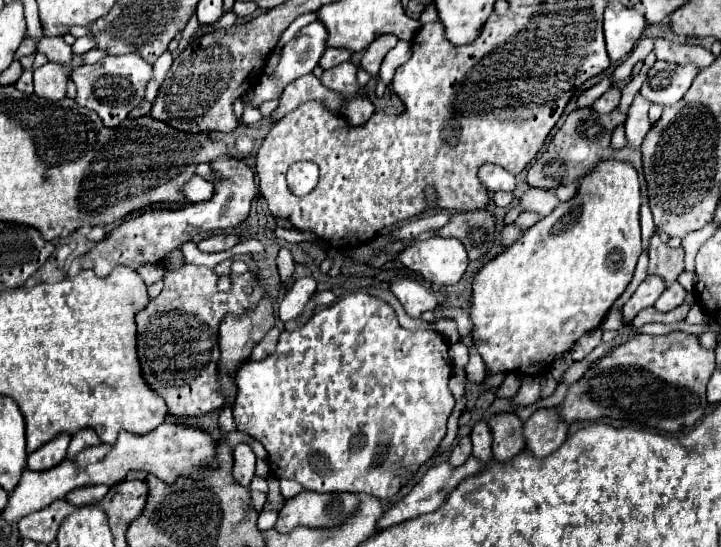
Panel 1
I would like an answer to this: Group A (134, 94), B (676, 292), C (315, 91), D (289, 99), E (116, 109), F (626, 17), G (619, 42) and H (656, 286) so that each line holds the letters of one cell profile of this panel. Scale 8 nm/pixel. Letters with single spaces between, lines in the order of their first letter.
A E
B
C D
F G
H

